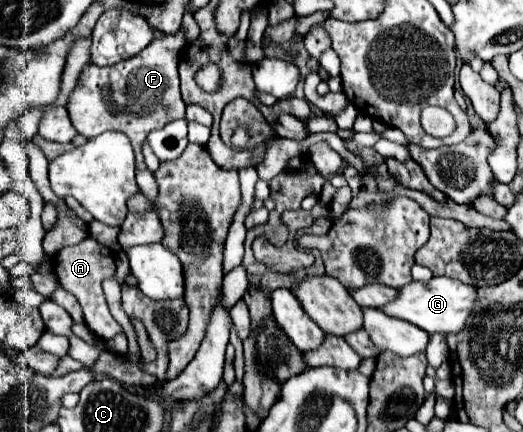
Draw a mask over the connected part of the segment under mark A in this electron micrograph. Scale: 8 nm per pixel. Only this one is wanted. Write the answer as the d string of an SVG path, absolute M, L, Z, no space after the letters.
M87 237L83 239L79 245L75 247L63 247L57 255L55 255L55 271L57 271L57 277L61 281L61 285L71 291L81 307L83 307L83 317L85 317L85 325L91 329L93 335L97 335L99 339L113 339L115 335L119 333L125 333L123 327L113 319L113 315L109 313L109 307L107 307L107 301L105 301L105 295L103 295L103 289L101 289L101 283L103 279L117 279L115 277L115 255L111 253L111 249L103 247L101 243L97 243L95 239Z

